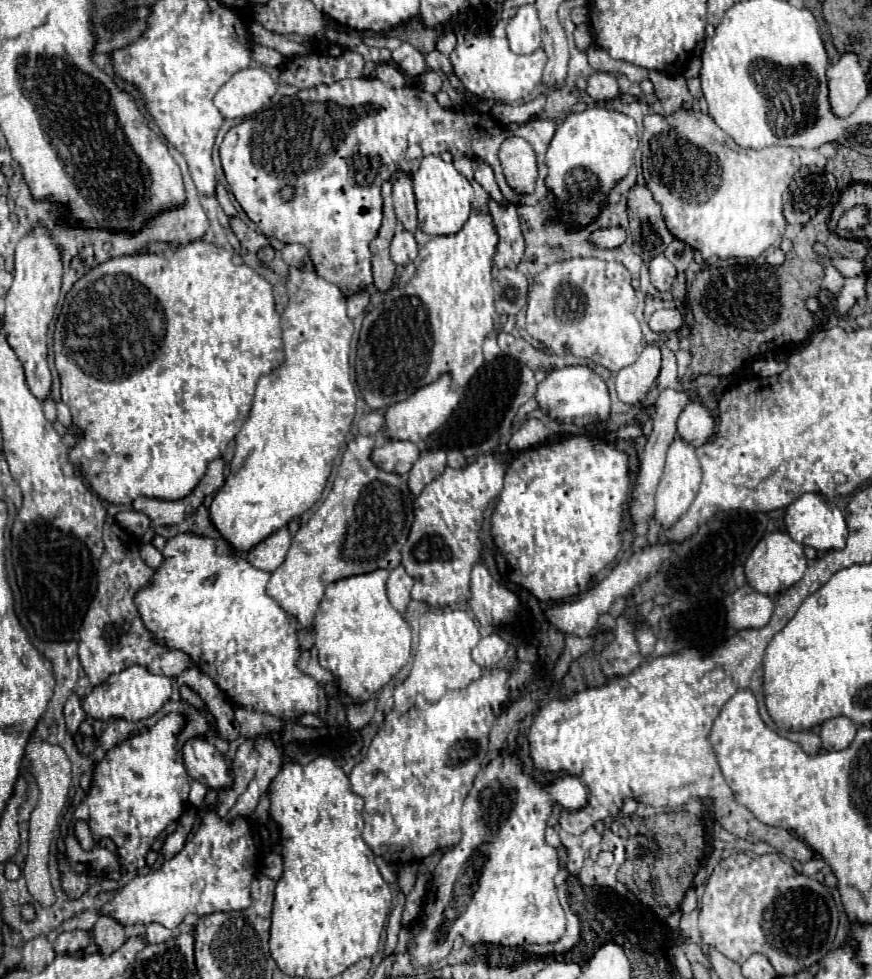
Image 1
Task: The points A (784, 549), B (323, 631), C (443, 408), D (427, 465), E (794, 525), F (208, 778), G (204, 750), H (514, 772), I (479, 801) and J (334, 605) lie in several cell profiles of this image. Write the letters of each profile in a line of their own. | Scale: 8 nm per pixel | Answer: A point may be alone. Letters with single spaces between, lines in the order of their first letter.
A
B J
C
D
E
F G
H I

